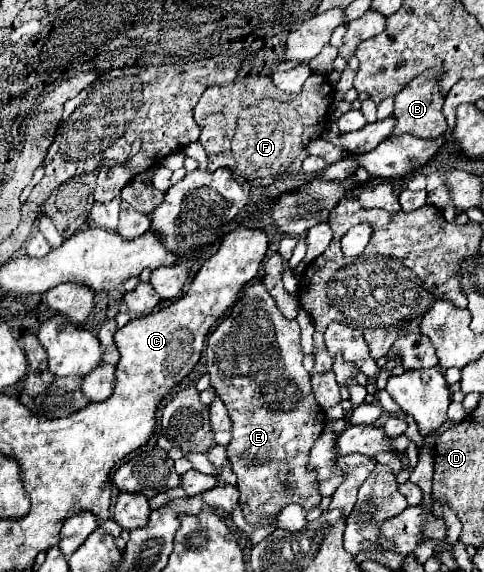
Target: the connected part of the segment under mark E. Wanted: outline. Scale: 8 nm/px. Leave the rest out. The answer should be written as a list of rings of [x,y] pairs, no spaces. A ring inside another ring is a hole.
[[[263,282],[247,286],[243,296],[231,308],[229,316],[209,336],[205,358],[211,376],[211,386],[217,390],[217,396],[227,406],[229,416],[233,420],[233,442],[227,446],[227,452],[233,464],[233,472],[239,478],[237,490],[241,510],[245,514],[245,520],[255,528],[251,540],[253,544],[257,544],[275,530],[277,514],[287,504],[299,504],[305,508],[305,512],[319,506],[323,496],[319,494],[317,474],[307,470],[307,462],[313,442],[325,428],[325,412],[317,404],[311,392],[309,372],[303,368],[299,324],[297,320],[287,320],[279,312],[273,296],[267,292]],[[263,516],[271,516],[271,522],[263,524]]]

